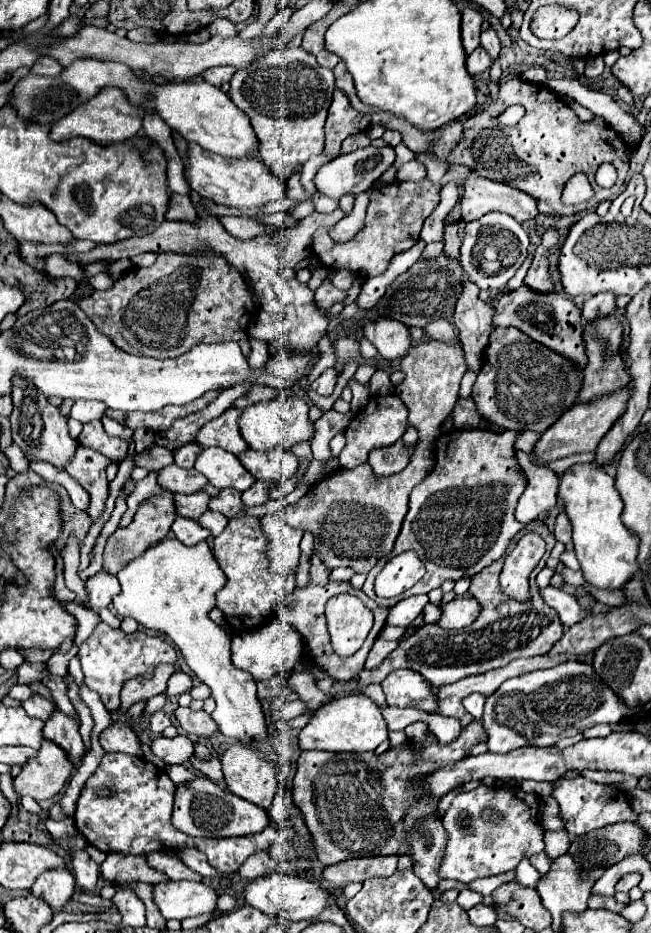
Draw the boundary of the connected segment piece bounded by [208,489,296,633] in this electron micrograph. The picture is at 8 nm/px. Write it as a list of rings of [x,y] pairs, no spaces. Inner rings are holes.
[[[222,489],[208,503],[208,507],[212,511],[220,511],[220,513],[224,513],[228,517],[226,529],[218,537],[214,537],[212,553],[214,553],[220,569],[226,575],[226,585],[216,595],[216,607],[224,613],[224,619],[228,621],[232,633],[254,629],[254,627],[260,627],[262,623],[266,623],[266,619],[274,615],[276,605],[288,593],[292,593],[292,589],[296,587],[296,579],[294,577],[270,575],[266,555],[262,553],[264,547],[266,547],[264,533],[260,531],[258,519],[240,515],[240,511],[244,509],[244,503],[242,503],[240,495],[242,495],[240,491]]]

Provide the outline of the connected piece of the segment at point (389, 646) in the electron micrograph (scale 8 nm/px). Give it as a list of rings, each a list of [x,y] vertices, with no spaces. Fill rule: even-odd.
[[[378,639],[378,641],[374,643],[374,647],[372,647],[372,651],[370,651],[364,667],[372,669],[372,667],[380,665],[380,661],[384,661],[386,655],[392,653],[396,647],[398,647],[398,641],[380,641],[380,639]]]

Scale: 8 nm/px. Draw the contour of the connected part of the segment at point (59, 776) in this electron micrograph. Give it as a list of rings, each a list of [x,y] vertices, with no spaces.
[[[42,741],[38,753],[24,763],[18,777],[12,779],[12,785],[18,797],[30,795],[40,803],[58,795],[70,777],[72,765],[68,765],[68,755],[56,743]]]

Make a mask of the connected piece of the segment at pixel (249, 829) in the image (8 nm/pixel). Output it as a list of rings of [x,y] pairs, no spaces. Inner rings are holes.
[[[196,777],[192,783],[184,783],[184,785],[176,787],[172,823],[176,829],[180,829],[192,837],[206,837],[206,839],[244,837],[244,835],[256,835],[256,833],[264,831],[264,827],[268,825],[268,813],[236,795],[224,791],[210,779]]]

